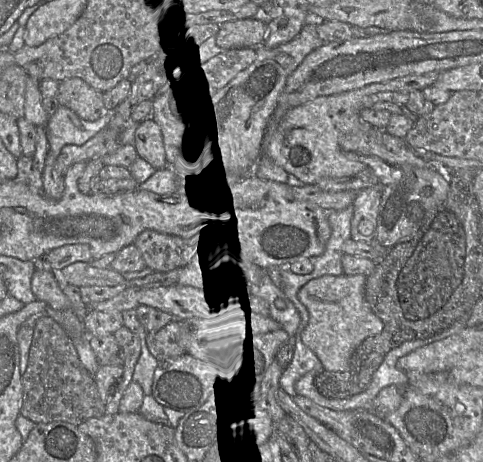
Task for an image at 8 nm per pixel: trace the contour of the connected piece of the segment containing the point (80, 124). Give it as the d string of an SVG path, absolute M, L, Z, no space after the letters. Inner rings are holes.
M59 105L57 110L50 116L46 124L46 135L49 143L49 153L57 158L61 149L68 144L81 145L95 136L99 131L108 126L115 110L105 109L104 113L96 120L89 121L78 116L66 106Z

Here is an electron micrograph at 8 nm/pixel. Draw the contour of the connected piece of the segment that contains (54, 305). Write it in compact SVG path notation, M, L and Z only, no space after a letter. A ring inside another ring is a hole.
M35 270L31 289L36 300L46 302L51 311L72 310L71 302L60 288L53 271Z

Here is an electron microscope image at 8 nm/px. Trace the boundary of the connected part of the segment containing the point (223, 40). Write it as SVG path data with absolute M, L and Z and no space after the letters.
M254 18L229 21L220 25L215 41L222 50L259 46L267 29L267 23Z

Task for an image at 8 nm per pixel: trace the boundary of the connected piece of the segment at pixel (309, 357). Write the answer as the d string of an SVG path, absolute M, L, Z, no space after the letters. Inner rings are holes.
M301 333L294 336L295 349L292 360L286 369L283 370L279 385L291 397L297 395L295 391L295 383L306 373L316 372L320 374L324 368L317 356L307 348L303 342Z

